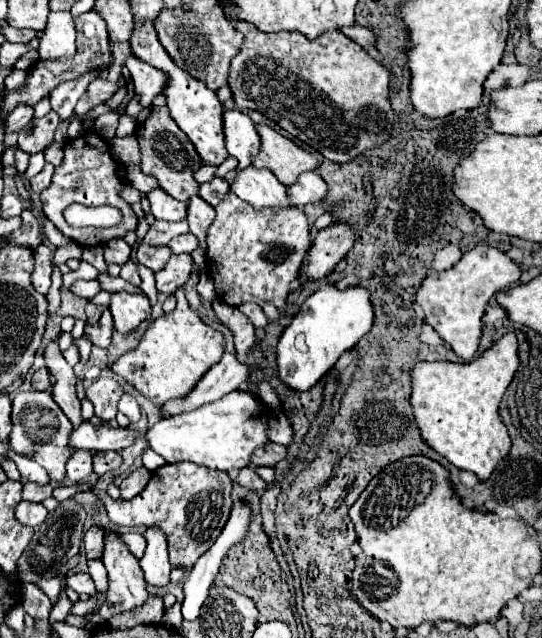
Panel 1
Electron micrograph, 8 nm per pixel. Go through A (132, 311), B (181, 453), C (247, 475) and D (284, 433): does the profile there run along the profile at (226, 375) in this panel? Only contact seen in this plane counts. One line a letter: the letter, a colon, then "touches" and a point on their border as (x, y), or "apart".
A: apart
B: touches (204, 404)
C: apart
D: apart

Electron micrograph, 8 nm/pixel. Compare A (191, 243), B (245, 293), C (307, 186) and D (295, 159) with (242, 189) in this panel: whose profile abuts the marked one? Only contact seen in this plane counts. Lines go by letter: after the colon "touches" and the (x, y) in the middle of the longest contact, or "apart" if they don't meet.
A: apart
B: touches (253, 206)
C: touches (287, 196)
D: touches (271, 172)

